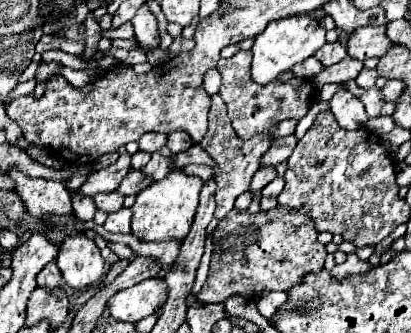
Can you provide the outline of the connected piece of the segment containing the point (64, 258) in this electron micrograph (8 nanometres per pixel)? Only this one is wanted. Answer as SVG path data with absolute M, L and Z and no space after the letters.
M84 234L64 238L56 264L66 284L74 290L92 288L100 284L104 276L104 258L100 256L100 248Z

